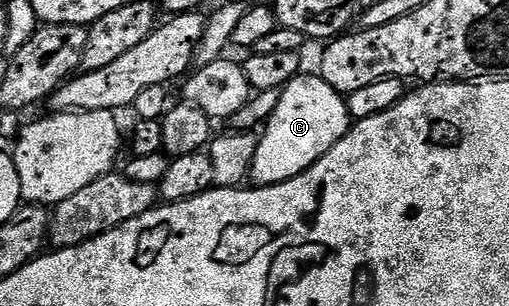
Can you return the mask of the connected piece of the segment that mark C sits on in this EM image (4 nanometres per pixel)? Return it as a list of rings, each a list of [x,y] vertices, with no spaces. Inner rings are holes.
[[[298,75],[281,90],[279,107],[269,116],[257,137],[255,159],[249,181],[254,186],[278,185],[307,171],[351,128],[349,106],[342,94],[335,92],[319,75]]]

